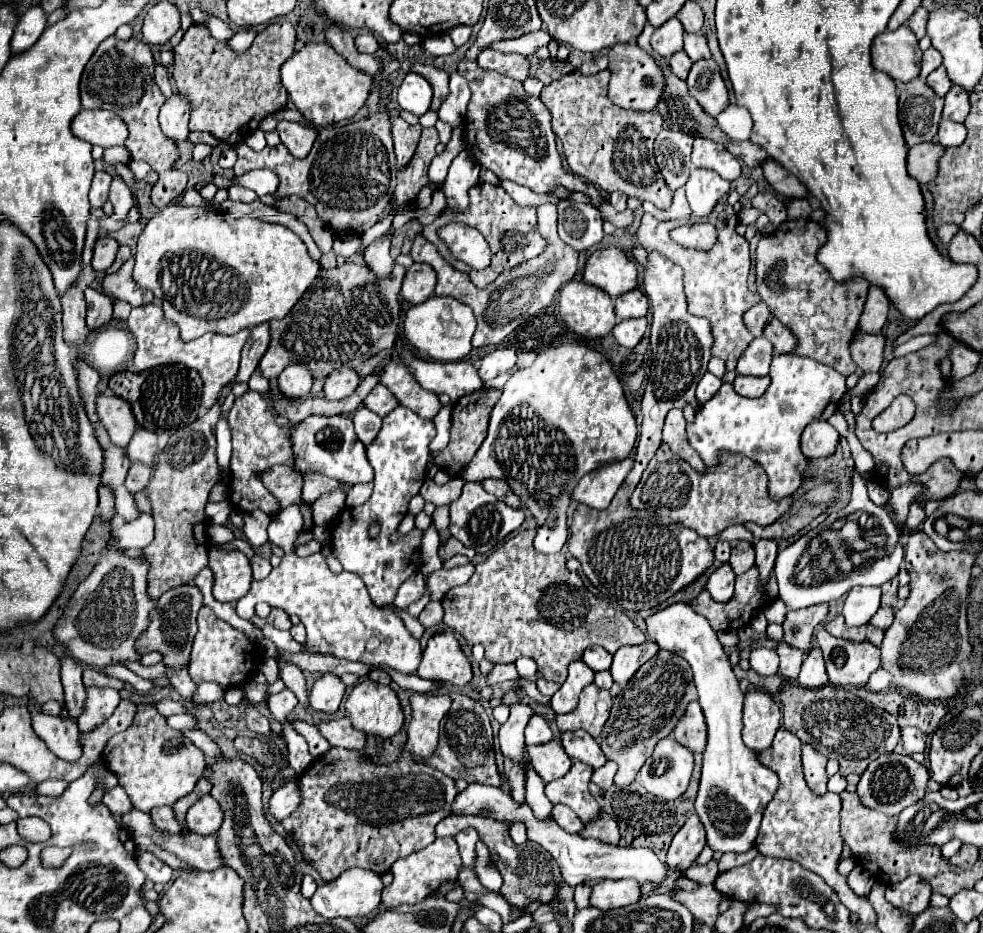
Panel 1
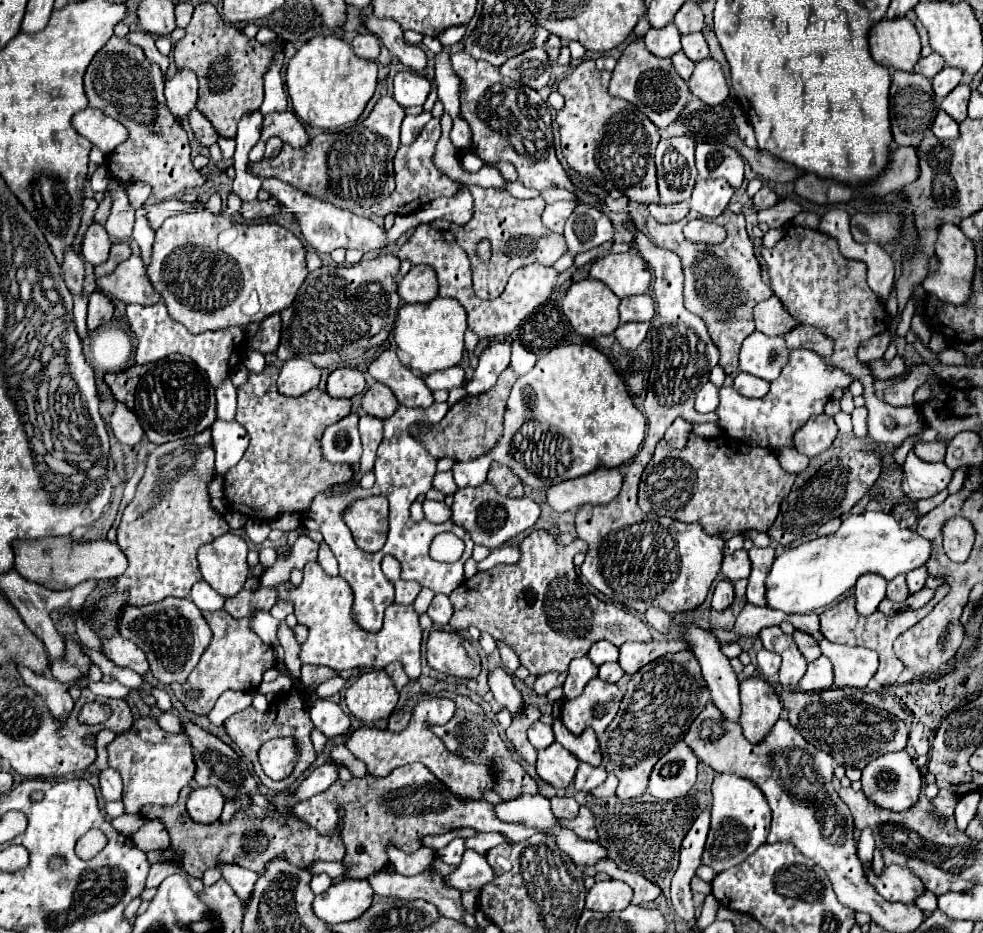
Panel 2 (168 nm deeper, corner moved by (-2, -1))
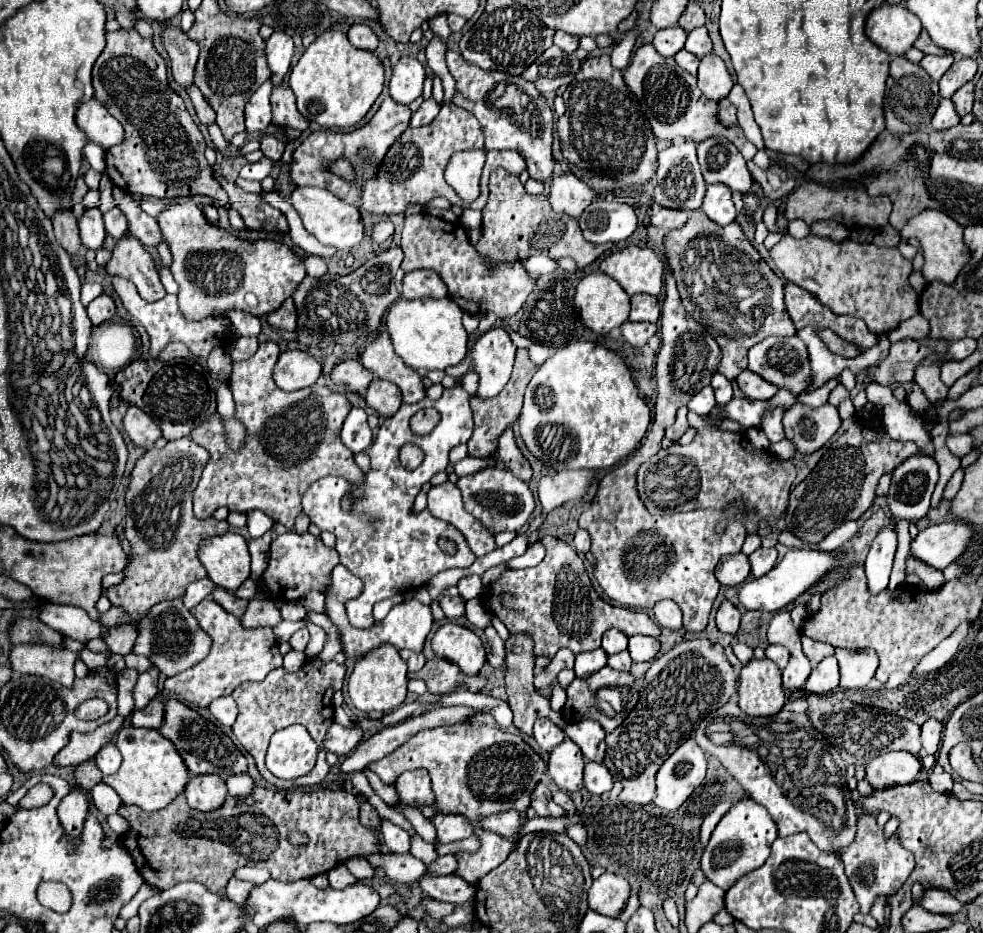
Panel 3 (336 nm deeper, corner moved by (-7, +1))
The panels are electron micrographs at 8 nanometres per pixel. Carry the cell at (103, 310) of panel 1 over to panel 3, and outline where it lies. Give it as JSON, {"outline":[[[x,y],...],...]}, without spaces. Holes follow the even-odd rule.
{"outline":[[[102,294],[102,296],[98,296],[96,300],[92,300],[92,302],[86,306],[86,310],[88,310],[88,316],[90,316],[92,324],[98,326],[98,324],[102,324],[102,322],[106,322],[106,320],[110,320],[110,318],[114,316],[116,306],[114,306],[114,300],[112,300],[110,296]]]}

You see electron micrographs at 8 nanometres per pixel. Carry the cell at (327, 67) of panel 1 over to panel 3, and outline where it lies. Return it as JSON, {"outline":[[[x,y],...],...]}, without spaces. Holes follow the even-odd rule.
{"outline":[[[352,24],[348,36],[338,30],[326,30],[322,36],[318,36],[306,48],[288,78],[300,114],[306,120],[314,120],[328,128],[350,128],[358,124],[380,96],[384,84],[382,62],[374,56],[374,52],[366,52],[376,50],[376,46],[378,36],[368,24]]]}

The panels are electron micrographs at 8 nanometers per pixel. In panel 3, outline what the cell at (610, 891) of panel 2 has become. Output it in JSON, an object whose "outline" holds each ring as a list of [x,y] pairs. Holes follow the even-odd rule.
{"outline":[[[602,874],[588,890],[588,906],[604,916],[618,916],[630,896],[630,886],[622,876]]]}

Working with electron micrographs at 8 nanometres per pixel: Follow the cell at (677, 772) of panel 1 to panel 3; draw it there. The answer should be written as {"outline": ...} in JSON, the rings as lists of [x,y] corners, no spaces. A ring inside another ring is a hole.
{"outline":[[[690,738],[658,770],[654,804],[666,812],[678,810],[704,782],[706,756]]]}

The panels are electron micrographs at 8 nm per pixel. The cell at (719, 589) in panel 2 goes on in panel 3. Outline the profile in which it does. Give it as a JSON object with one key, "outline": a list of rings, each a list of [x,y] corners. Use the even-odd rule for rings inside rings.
{"outline":[[[724,600],[716,612],[716,626],[724,634],[736,634],[738,626],[740,626],[740,618],[742,618],[742,614],[738,612],[738,608],[734,604],[730,604],[728,600]]]}

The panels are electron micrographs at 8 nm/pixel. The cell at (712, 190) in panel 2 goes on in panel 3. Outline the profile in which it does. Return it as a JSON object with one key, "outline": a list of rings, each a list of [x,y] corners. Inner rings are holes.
{"outline":[[[710,184],[702,202],[702,212],[718,226],[726,226],[734,222],[738,214],[732,202],[730,188],[724,184]]]}

